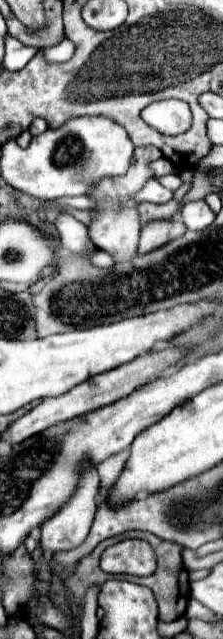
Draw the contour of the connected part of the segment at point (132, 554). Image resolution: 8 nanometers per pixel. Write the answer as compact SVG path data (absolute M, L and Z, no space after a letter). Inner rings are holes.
M122 540L104 550L100 568L108 574L148 576L157 568L156 554L146 540Z

